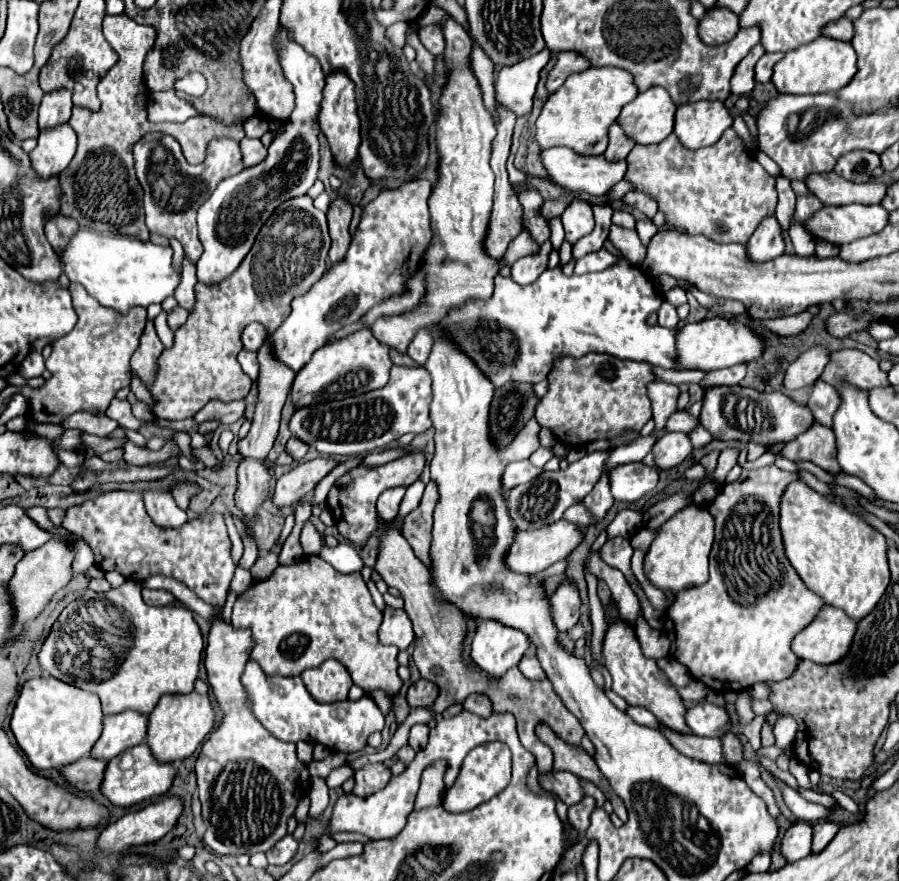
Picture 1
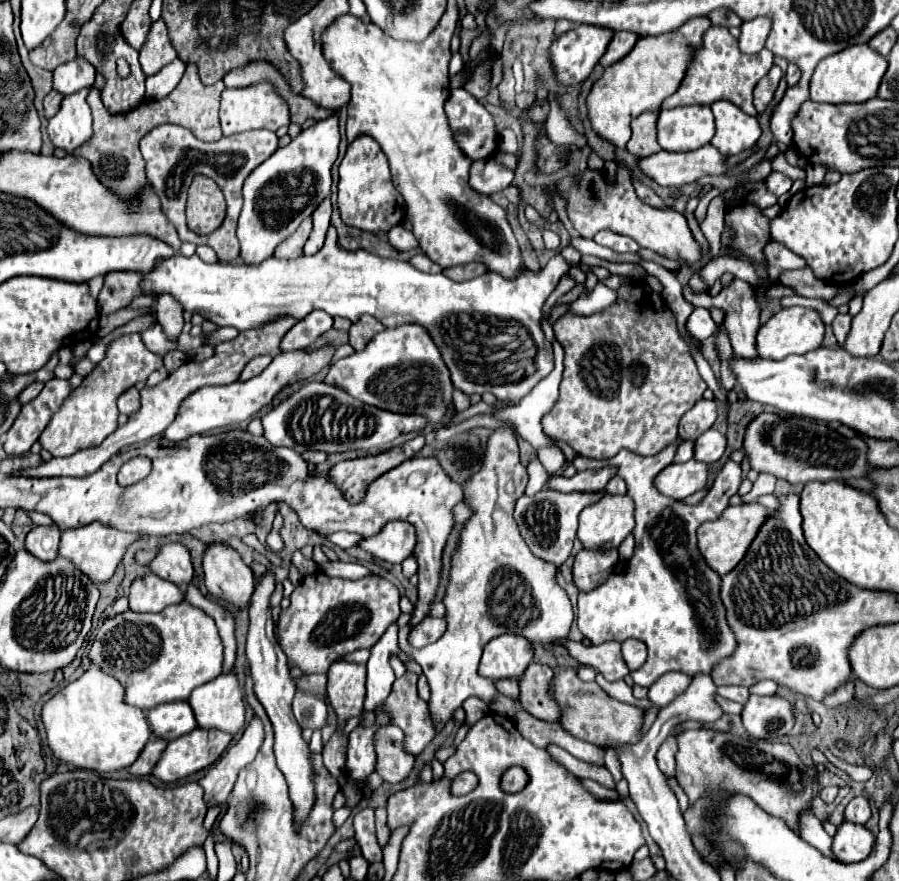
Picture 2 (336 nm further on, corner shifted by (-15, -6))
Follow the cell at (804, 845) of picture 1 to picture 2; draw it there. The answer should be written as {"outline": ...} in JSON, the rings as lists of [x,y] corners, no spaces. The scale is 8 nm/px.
{"outline":[[[845,821],[833,839],[833,851],[843,863],[857,863],[871,855],[875,841],[877,837],[867,827]]]}

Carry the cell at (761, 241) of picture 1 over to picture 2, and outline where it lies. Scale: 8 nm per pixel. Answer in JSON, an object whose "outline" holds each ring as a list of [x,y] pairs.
{"outline":[[[733,279],[729,285],[725,285],[721,289],[721,293],[717,293],[715,297],[705,293],[705,291],[693,291],[689,285],[683,287],[683,297],[687,303],[691,303],[693,307],[705,307],[705,309],[711,309],[711,307],[719,307],[725,311],[725,321],[723,325],[727,327],[729,331],[729,339],[731,339],[731,345],[733,345],[733,351],[737,357],[743,357],[743,359],[757,359],[759,353],[757,353],[757,347],[755,347],[755,337],[757,337],[757,331],[759,331],[759,313],[761,313],[761,307],[759,307],[759,301],[757,301],[757,295],[755,291],[751,289],[749,283],[741,281],[741,279]]]}

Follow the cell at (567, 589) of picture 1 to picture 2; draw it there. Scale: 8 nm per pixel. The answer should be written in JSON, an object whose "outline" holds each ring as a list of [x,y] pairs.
{"outline":[[[617,547],[603,549],[603,551],[581,549],[575,555],[575,565],[573,565],[573,577],[579,591],[591,591],[599,587],[603,579],[607,579],[607,575],[613,573],[617,561],[619,561]]]}

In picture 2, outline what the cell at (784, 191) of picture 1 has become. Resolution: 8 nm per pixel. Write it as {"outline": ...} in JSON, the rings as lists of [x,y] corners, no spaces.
{"outline":[[[845,313],[845,315],[837,315],[835,321],[833,321],[833,333],[837,337],[837,343],[843,347],[847,335],[849,335],[849,325],[851,325],[851,317]]]}

